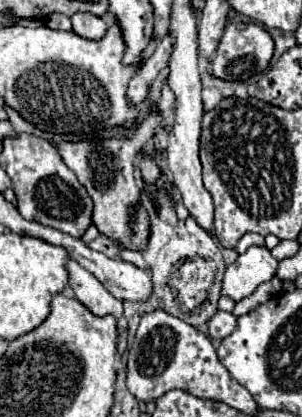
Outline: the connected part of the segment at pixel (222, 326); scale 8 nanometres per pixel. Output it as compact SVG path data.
M216 312L214 318L210 318L208 322L208 330L210 330L210 338L222 340L228 334L232 334L236 328L236 316L232 312Z

